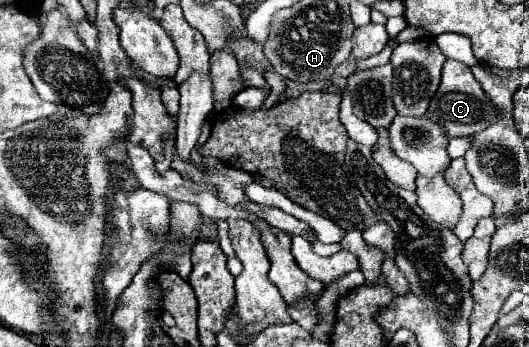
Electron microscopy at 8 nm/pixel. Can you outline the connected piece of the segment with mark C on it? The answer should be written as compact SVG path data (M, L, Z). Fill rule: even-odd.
M448 59L442 69L442 83L440 83L436 95L432 97L426 115L434 123L442 125L446 129L448 137L464 137L464 135L474 135L474 133L484 131L484 127L488 127L488 123L496 123L496 119L500 117L500 111L488 99L484 89L480 87L480 83L474 79L470 67L456 59Z

